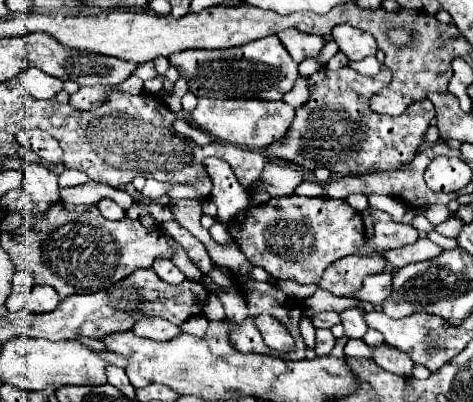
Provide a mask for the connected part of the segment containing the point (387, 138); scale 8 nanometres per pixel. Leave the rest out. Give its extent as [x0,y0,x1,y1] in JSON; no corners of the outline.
[264,65,434,175]

